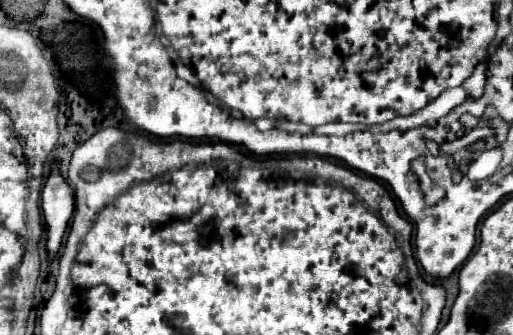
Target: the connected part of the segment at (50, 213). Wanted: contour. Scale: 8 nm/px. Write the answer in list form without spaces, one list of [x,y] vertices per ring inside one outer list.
[[[53,166],[53,174],[49,176],[43,196],[41,196],[41,208],[45,218],[45,250],[47,250],[47,262],[57,256],[63,232],[67,228],[67,222],[73,214],[73,190],[67,186],[67,180],[61,178],[57,166]]]

